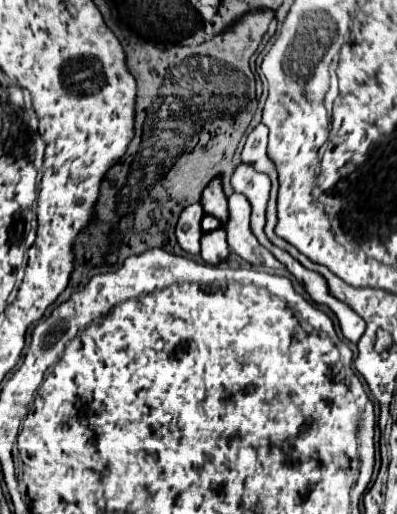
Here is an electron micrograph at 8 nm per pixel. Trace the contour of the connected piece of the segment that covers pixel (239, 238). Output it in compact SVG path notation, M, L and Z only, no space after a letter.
M233 193L229 197L229 221L223 225L227 231L227 243L231 251L235 251L241 259L245 259L251 265L265 265L269 269L281 269L283 265L265 249L259 245L257 237L251 231L251 207L245 197L239 193Z

